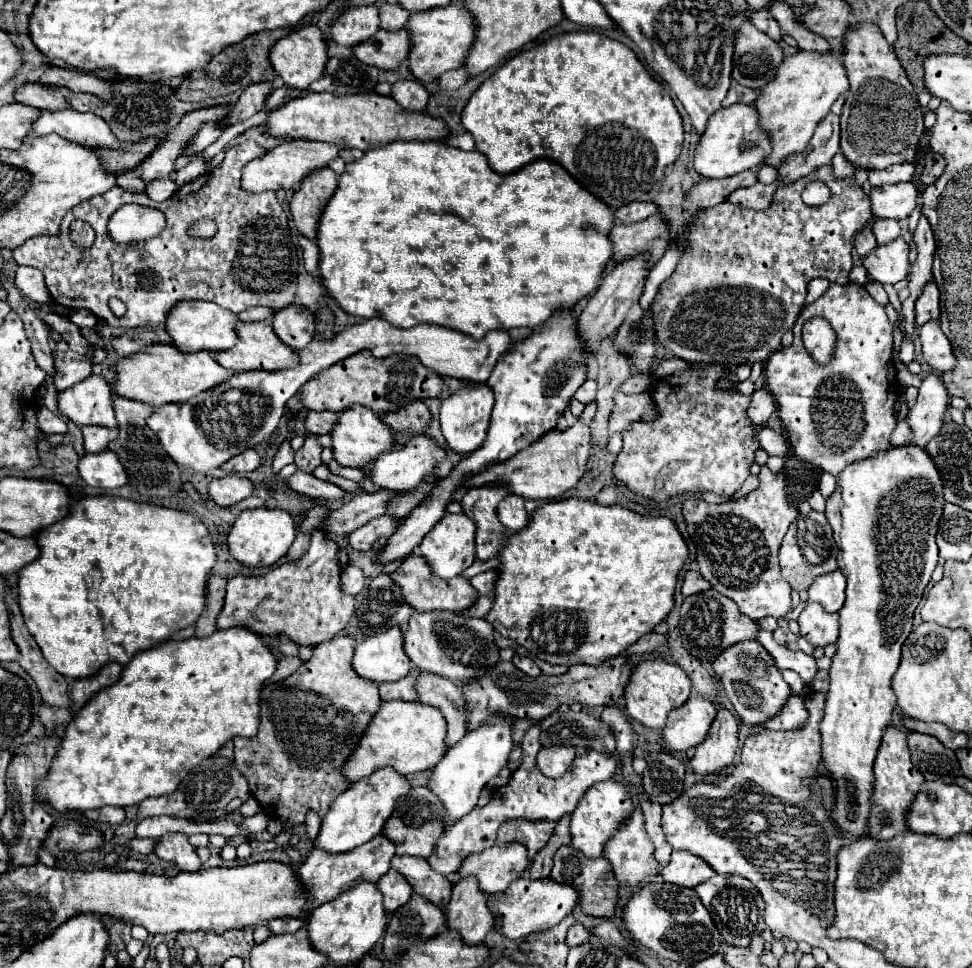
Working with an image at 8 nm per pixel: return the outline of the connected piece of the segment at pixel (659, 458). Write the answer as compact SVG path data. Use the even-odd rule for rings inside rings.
M712 365L706 369L696 369L690 373L676 373L672 377L662 379L652 393L652 399L656 403L656 417L652 421L638 421L632 423L624 431L624 447L618 453L618 459L614 463L614 475L634 493L652 497L656 501L666 501L668 497L674 497L678 493L692 493L692 491L714 491L718 495L734 495L744 479L750 475L750 465L754 461L754 451L760 447L754 439L754 431L762 429L762 425L754 425L746 417L748 399L734 391L716 391L716 381L724 377L728 371L728 377L736 383L734 371Z

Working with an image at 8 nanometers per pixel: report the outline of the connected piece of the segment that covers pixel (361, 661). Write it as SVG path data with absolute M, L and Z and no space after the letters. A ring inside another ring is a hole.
M390 627L382 633L376 633L372 637L368 637L362 645L356 647L354 659L352 659L352 667L356 669L356 673L364 679L374 679L376 683L384 683L384 681L398 681L402 677L408 675L412 661L408 659L408 655L404 653L404 633L400 627Z

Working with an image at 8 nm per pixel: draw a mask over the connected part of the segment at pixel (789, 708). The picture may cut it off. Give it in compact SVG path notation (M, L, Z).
M794 695L794 699L788 699L784 711L780 715L776 715L776 719L770 719L768 723L764 723L766 729L772 731L784 731L784 729L796 729L802 727L808 719L808 709L804 705L804 701Z

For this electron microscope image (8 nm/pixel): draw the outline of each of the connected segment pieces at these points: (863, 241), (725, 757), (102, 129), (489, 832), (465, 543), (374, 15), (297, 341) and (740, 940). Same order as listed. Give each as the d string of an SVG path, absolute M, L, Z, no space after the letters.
M870 227L862 229L862 231L856 235L856 239L854 239L854 249L856 249L858 257L864 259L868 253L874 251L874 247L876 247L876 239L874 239L874 235L872 235L872 229L870 229Z
M720 701L714 703L718 705L716 723L690 759L690 767L698 779L706 779L730 767L738 751L738 721L730 707L720 705Z
M44 109L32 129L36 135L58 133L64 139L94 149L120 149L122 145L104 119L100 119L94 113L80 113L74 109L64 109L54 113Z
M532 727L524 739L522 739L522 747L524 747L524 761L522 765L514 771L512 781L500 789L494 791L492 799L488 805L484 807L474 807L468 815L464 815L464 819L456 821L454 825L448 827L446 835L440 837L440 843L436 845L436 851L428 857L428 863L432 865L434 871L438 871L440 875L450 875L456 873L456 869L460 867L460 863L478 851L484 851L488 847L494 845L496 839L496 831L498 827L506 821L506 819L516 819L516 817L524 817L524 819L560 819L566 813L572 813L578 805L578 801L582 799L582 795L598 781L606 781L612 779L612 775L618 769L618 759L612 753L602 753L596 749L590 749L584 757L580 755L574 765L570 767L570 771L566 771L562 777L558 779L550 779L544 777L538 769L536 769L536 753L541 749L540 727Z
M446 513L434 527L432 531L422 539L418 545L418 553L430 563L432 573L450 579L460 573L464 573L466 567L470 567L476 561L476 545L474 545L474 535L476 535L476 525L466 513Z
M348 7L340 17L332 23L332 41L344 45L348 49L356 47L356 43L368 41L380 29L378 7Z
M288 305L274 317L274 331L290 347L304 349L316 337L316 317L302 305Z
M714 875L712 879L700 883L696 887L696 893L702 899L704 907L708 909L714 925L718 927L718 931L726 943L736 945L736 947L748 947L752 937L762 935L762 931L766 929L764 899L746 877L742 877L742 875Z

